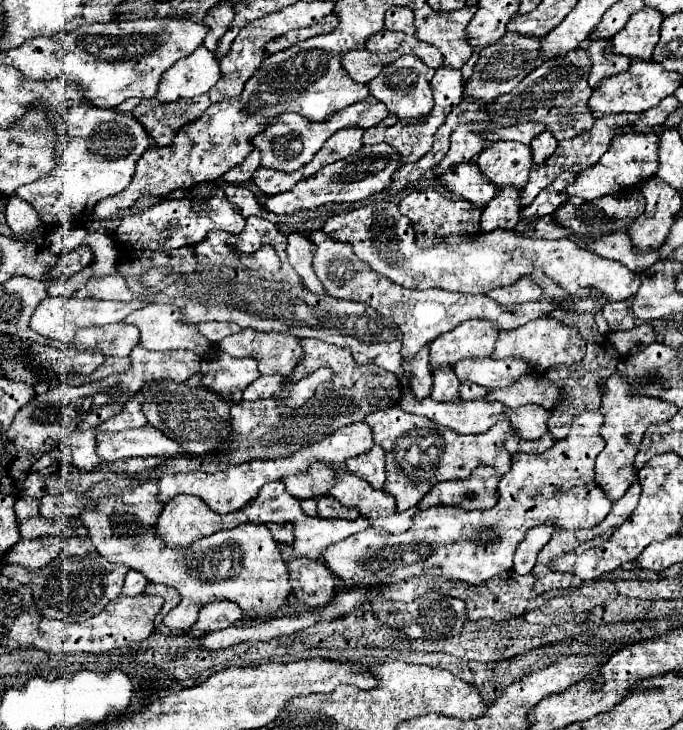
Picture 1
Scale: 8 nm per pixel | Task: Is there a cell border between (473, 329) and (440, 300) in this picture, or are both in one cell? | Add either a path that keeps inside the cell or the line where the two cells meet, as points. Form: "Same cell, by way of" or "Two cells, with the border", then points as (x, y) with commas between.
Two cells, with the border (431, 343), (436, 338), (439, 338), (440, 334), (451, 332), (462, 322), (467, 322), (474, 318), (490, 321), (493, 325), (497, 325), (500, 332)

